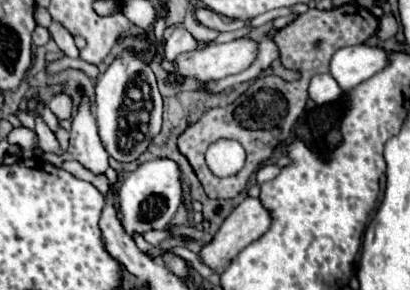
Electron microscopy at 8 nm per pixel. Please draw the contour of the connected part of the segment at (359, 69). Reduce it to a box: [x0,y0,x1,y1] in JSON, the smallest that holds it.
[331,45,393,89]

